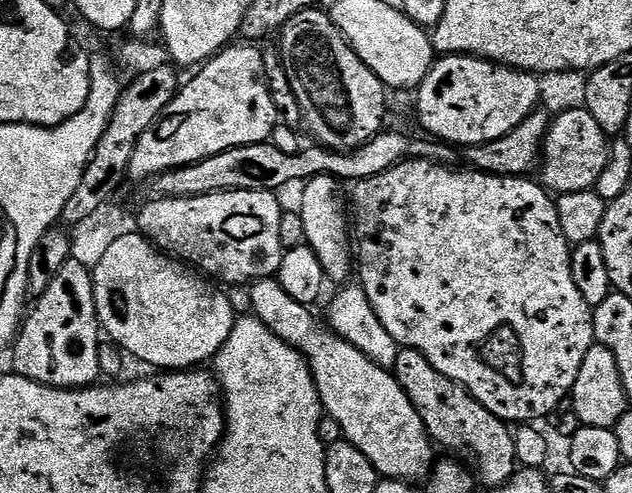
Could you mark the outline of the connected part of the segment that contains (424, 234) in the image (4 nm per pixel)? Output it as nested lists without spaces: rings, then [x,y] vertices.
[[[406,159],[405,162],[392,167],[387,173],[379,173],[370,179],[360,180],[354,186],[357,188],[351,191],[351,211],[355,216],[356,234],[357,231],[361,234],[361,247],[359,243],[359,275],[361,271],[361,279],[359,279],[359,286],[367,293],[367,297],[377,314],[377,319],[383,325],[385,334],[390,335],[402,348],[423,353],[425,360],[439,373],[443,373],[443,377],[447,377],[451,381],[458,383],[460,387],[465,388],[469,394],[475,397],[475,401],[479,401],[491,413],[495,413],[495,417],[499,417],[504,423],[510,425],[533,425],[537,423],[536,419],[541,419],[544,415],[551,414],[564,399],[566,402],[572,396],[573,386],[579,377],[579,369],[583,369],[583,361],[587,357],[589,350],[595,345],[593,337],[593,311],[587,305],[587,301],[583,301],[583,297],[575,285],[575,277],[571,277],[571,245],[567,241],[567,237],[563,237],[563,225],[559,225],[559,213],[557,212],[557,204],[554,196],[540,182],[534,181],[532,183],[532,178],[529,177],[487,175],[484,171],[476,169],[464,169],[465,171],[453,170],[457,169],[449,165],[430,163],[427,159]]]

